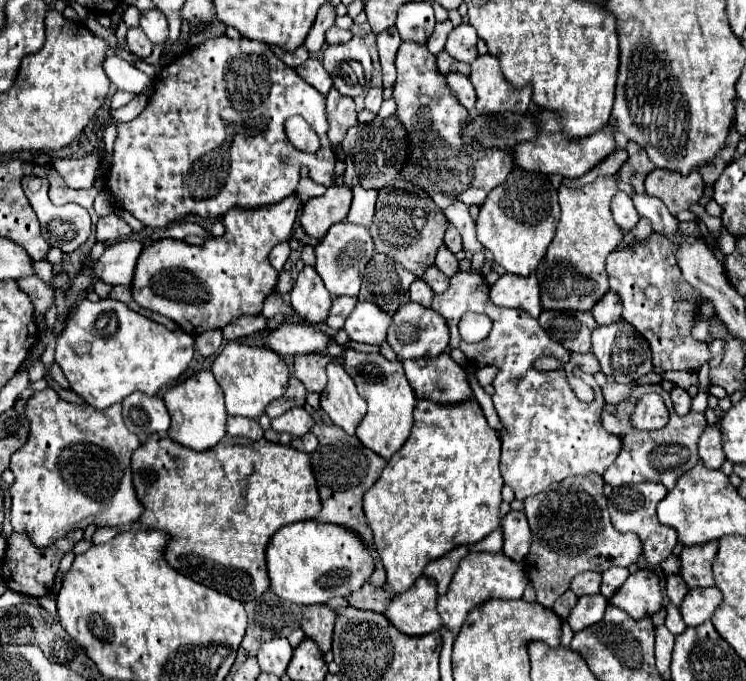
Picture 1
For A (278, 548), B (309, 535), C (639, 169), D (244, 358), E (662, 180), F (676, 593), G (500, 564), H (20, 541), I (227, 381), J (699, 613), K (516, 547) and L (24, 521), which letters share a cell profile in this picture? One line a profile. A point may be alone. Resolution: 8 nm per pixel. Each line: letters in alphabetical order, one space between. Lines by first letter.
A B
C
D I
E
F
G
H
J
K
L

